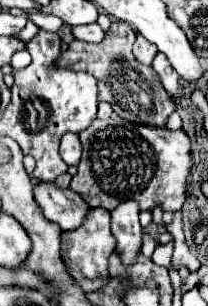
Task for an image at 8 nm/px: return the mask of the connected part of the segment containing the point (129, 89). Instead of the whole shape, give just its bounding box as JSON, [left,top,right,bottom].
[55,21,175,127]

